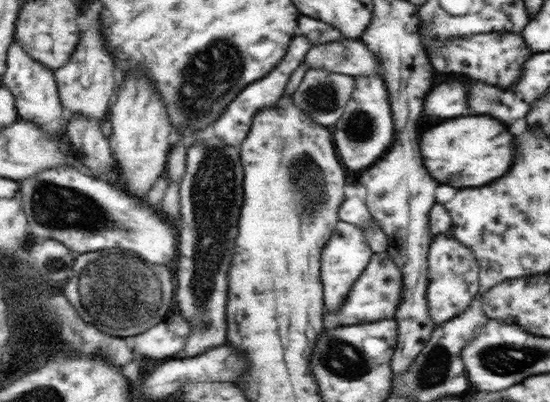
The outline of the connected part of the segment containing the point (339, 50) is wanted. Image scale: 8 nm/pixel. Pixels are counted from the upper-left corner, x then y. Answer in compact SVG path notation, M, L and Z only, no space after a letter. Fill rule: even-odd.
M342 38L312 46L303 58L307 68L321 68L349 76L371 76L379 73L379 59L361 40Z

